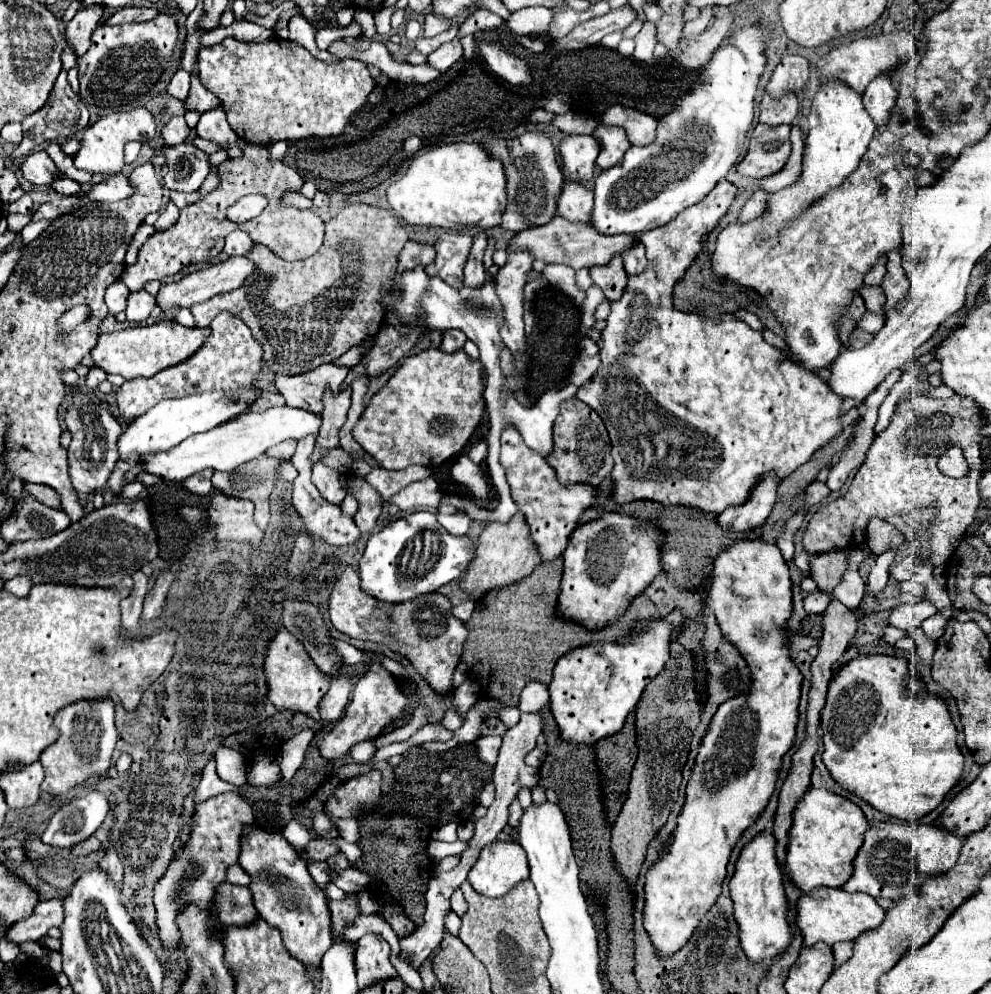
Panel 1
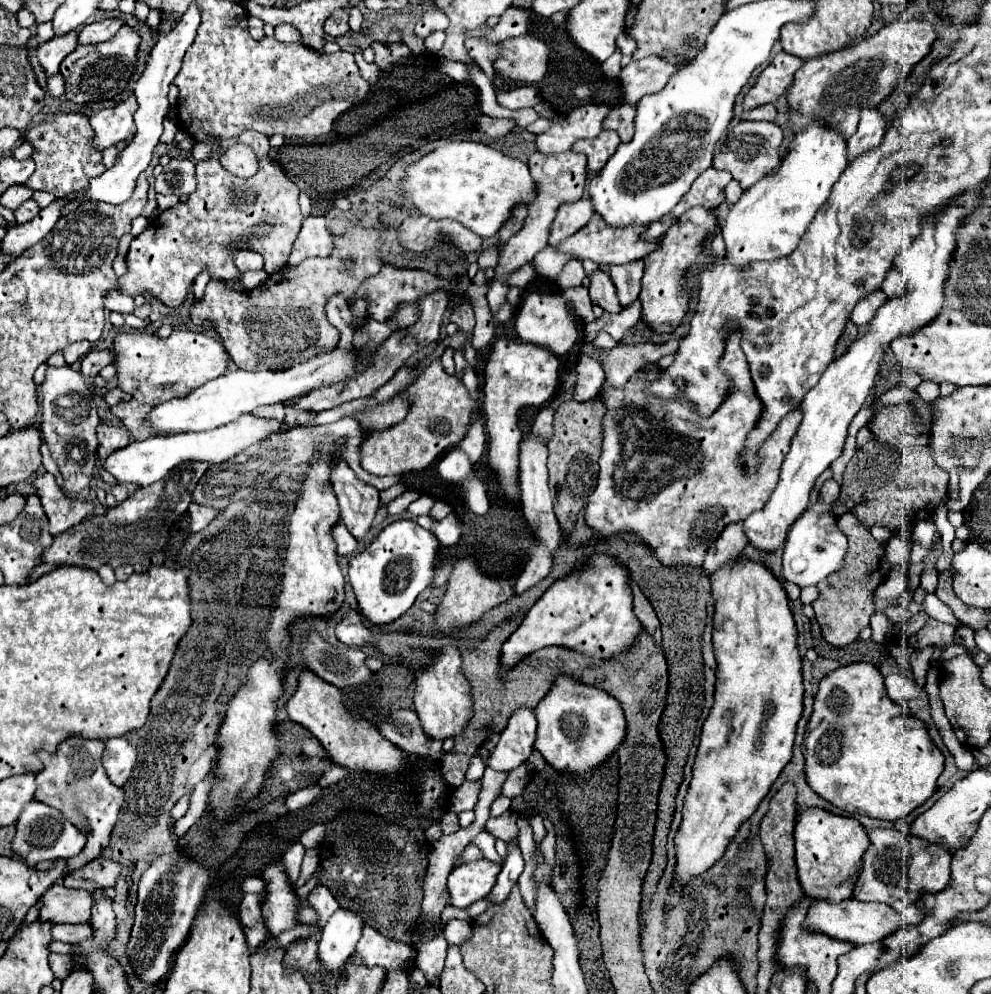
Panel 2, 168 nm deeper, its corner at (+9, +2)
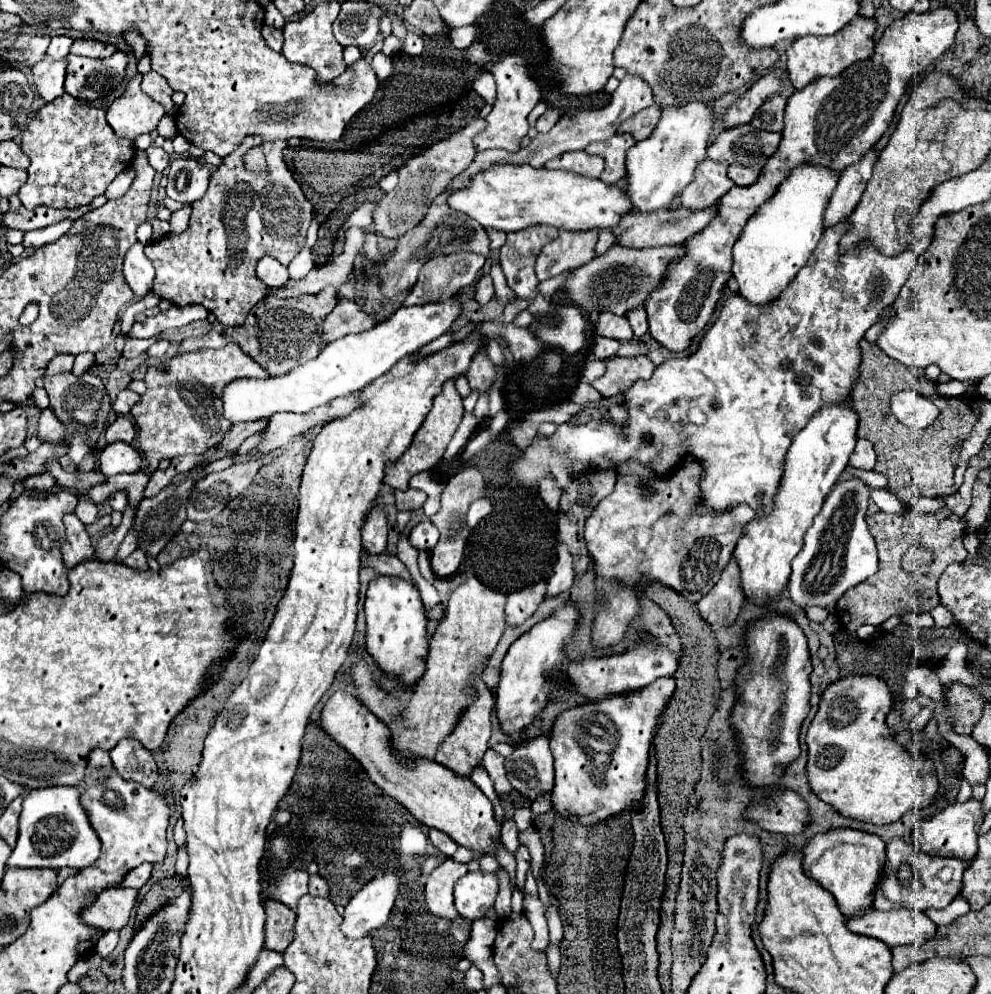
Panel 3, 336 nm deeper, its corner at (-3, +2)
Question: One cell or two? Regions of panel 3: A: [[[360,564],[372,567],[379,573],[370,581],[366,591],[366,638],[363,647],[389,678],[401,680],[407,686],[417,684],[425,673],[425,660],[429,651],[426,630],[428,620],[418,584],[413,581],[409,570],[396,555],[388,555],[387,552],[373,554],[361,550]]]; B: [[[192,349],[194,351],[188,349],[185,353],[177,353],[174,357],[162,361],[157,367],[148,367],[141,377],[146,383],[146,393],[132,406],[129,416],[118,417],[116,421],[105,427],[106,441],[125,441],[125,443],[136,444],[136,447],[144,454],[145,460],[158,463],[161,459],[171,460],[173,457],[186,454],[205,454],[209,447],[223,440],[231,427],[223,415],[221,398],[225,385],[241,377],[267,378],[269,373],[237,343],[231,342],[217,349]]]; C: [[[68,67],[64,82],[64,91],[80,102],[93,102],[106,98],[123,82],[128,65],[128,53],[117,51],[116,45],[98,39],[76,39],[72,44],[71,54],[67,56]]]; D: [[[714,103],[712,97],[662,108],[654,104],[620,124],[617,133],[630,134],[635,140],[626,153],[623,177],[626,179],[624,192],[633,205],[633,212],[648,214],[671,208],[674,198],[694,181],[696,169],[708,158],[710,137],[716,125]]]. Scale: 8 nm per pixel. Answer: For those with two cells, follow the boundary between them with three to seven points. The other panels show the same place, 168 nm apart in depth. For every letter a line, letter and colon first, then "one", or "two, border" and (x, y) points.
A: two, border (379, 574), (398, 575), (413, 581)
B: two, border (129, 416), (136, 427), (136, 443)
C: two, border (116, 51), (105, 57), (71, 54)
D: two, border (661, 108), (657, 123), (649, 135), (635, 142)

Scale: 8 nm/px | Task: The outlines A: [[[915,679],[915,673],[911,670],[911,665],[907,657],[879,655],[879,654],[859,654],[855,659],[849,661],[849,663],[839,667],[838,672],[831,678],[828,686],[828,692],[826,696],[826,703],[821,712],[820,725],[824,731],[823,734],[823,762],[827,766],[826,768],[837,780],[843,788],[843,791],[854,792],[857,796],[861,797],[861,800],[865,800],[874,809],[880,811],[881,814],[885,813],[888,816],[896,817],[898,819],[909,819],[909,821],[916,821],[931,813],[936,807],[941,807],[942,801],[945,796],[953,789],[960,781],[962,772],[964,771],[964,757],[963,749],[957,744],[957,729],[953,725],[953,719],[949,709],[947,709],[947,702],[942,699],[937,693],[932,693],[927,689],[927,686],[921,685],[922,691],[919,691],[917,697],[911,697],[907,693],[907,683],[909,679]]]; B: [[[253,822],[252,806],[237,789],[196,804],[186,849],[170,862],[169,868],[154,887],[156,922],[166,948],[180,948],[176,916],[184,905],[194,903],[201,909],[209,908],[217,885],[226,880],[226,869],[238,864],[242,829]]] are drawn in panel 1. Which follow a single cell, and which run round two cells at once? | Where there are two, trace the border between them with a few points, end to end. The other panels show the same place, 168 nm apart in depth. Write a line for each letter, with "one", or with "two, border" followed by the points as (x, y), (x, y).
A: one
B: one

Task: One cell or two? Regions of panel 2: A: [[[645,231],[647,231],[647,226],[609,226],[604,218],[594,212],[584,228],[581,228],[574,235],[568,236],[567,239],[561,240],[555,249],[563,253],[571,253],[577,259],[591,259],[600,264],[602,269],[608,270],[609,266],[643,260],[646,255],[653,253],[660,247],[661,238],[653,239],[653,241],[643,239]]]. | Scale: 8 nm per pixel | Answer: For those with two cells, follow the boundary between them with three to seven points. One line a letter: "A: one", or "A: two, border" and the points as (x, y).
A: one

